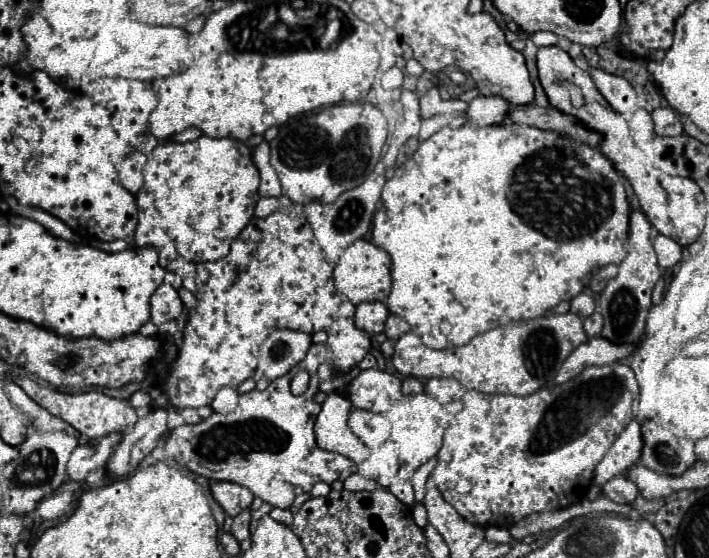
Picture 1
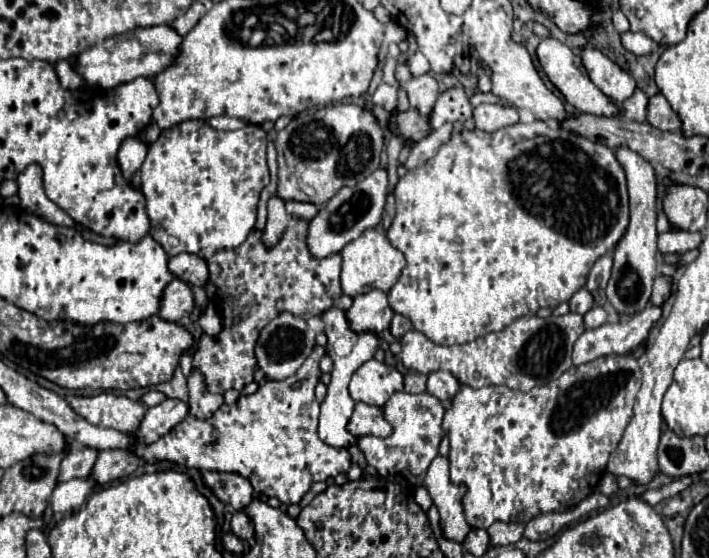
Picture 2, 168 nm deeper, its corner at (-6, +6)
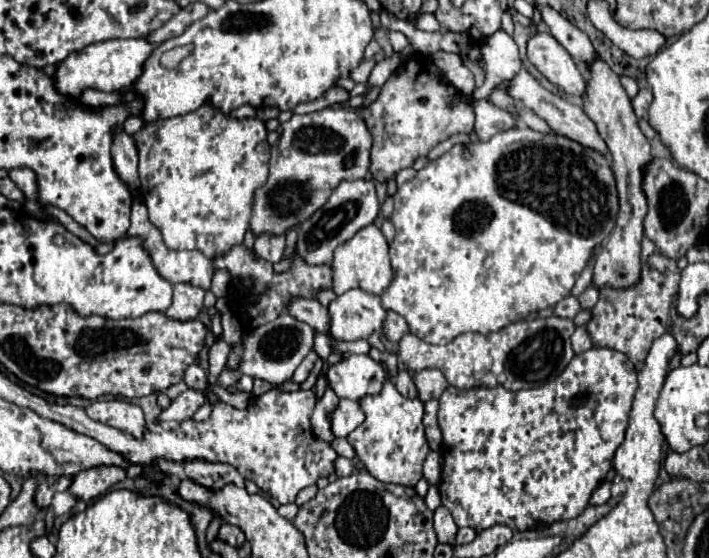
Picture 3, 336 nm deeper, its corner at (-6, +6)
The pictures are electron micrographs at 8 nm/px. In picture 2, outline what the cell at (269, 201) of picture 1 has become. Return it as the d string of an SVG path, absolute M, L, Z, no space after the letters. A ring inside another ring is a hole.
M272 197L268 201L268 221L266 221L266 227L262 229L262 243L266 247L274 247L282 237L288 221L290 221L290 215L284 209L284 201L278 197Z

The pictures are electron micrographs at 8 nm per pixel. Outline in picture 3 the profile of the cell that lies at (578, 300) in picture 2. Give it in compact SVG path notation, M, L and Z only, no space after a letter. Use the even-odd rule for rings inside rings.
M568 295L568 297L564 297L556 307L554 307L554 315L558 315L558 317L568 317L568 319L572 319L576 313L580 313L582 311L582 307L580 307L580 301L578 301L578 297L574 297L574 295Z

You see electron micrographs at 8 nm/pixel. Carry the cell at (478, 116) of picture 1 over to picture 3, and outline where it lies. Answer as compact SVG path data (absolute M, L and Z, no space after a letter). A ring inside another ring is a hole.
M486 99L474 101L474 113L476 113L474 131L480 141L494 137L498 131L514 127L514 117L508 111L496 107L494 103L490 103Z

